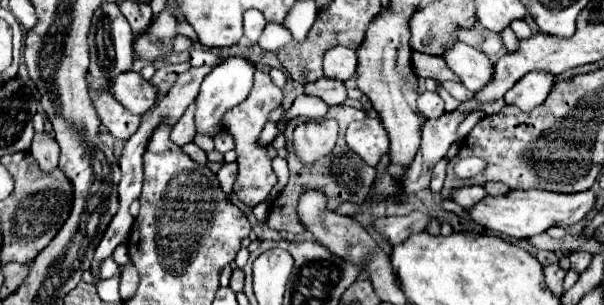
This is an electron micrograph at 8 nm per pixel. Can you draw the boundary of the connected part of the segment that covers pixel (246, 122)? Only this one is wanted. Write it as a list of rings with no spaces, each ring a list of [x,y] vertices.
[[[256,72],[256,80],[254,80],[254,88],[248,94],[248,98],[244,102],[240,102],[238,106],[230,108],[224,118],[222,118],[222,128],[234,138],[234,150],[238,154],[236,164],[238,164],[238,180],[234,184],[234,190],[238,194],[238,200],[242,200],[248,206],[256,206],[260,202],[266,200],[266,196],[270,194],[270,190],[276,184],[276,174],[272,170],[272,160],[268,156],[268,146],[258,144],[258,136],[264,128],[264,124],[268,122],[268,116],[272,110],[276,110],[284,100],[284,92],[274,86],[272,78],[266,72]]]

